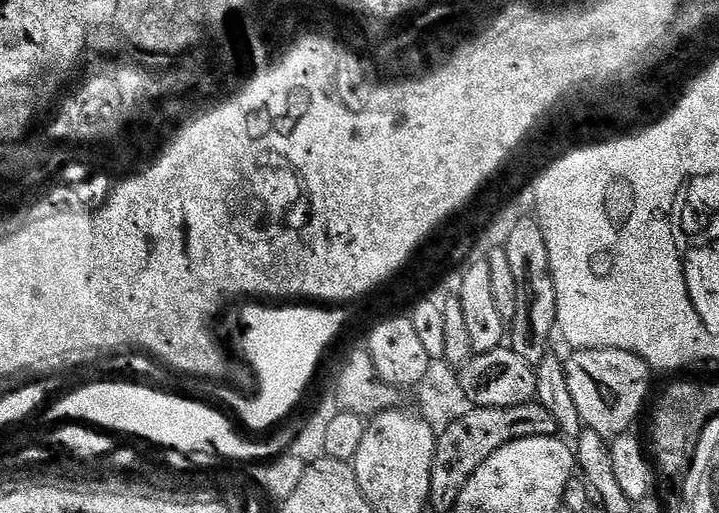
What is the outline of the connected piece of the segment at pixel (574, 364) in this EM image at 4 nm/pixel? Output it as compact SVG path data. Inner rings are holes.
M581 348L571 353L569 360L563 361L566 386L570 398L580 415L580 423L584 428L592 428L603 438L615 438L627 433L635 422L636 415L643 413L644 399L648 396L648 363L626 350L610 350L609 348Z

